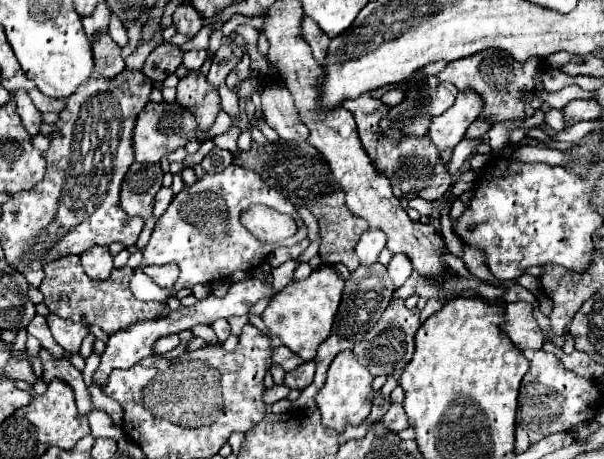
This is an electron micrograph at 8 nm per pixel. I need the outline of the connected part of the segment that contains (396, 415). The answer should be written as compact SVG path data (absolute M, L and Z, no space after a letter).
M390 405L388 413L382 417L380 423L384 427L388 427L388 431L394 431L394 433L406 429L408 427L408 421L406 421L406 413L404 413L402 405Z

